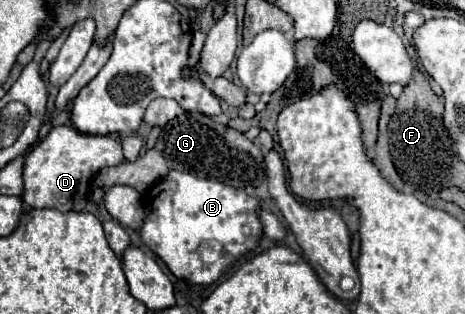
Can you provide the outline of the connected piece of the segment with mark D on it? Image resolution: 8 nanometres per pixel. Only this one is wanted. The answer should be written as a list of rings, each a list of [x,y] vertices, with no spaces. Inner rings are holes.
[[[52,127],[24,159],[22,201],[32,209],[52,207],[58,211],[82,211],[88,201],[92,177],[110,165],[124,161],[122,145],[110,135],[86,135],[74,127]]]

